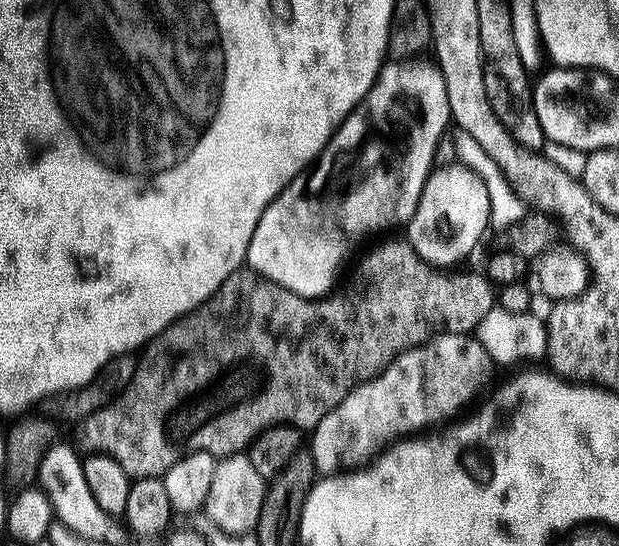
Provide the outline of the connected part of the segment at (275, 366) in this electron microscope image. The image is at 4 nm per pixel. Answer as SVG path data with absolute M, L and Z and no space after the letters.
M399 238L372 247L355 264L354 275L343 284L342 294L331 292L322 297L305 298L304 295L289 290L279 282L273 282L271 278L266 278L265 275L258 274L251 268L233 270L228 276L228 280L224 280L224 284L220 284L220 288L216 288L216 292L207 302L202 302L195 310L190 310L187 314L182 315L171 326L161 330L155 338L151 338L145 346L141 347L132 376L126 381L126 385L119 394L109 402L105 402L96 412L89 414L77 427L77 449L86 454L103 454L116 460L116 464L120 464L120 468L124 468L124 472L132 480L162 478L172 468L172 464L176 464L189 454L208 452L213 454L215 459L221 460L230 457L231 454L243 453L253 442L254 437L269 426L289 424L298 427L303 432L313 431L325 414L332 412L332 408L336 408L342 403L344 396L351 394L361 382L370 382L378 377L391 362L395 362L407 350L412 350L415 346L424 346L431 338L441 333L470 334L477 331L480 320L496 306L496 290L485 273L454 274L458 272L447 272L445 269L434 266L431 262L426 262L414 250L409 240Z

